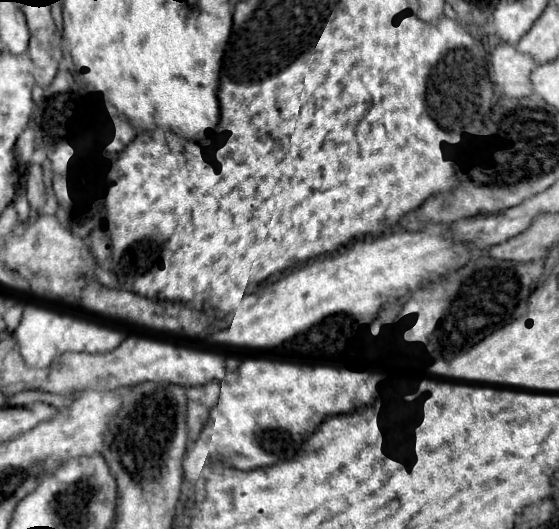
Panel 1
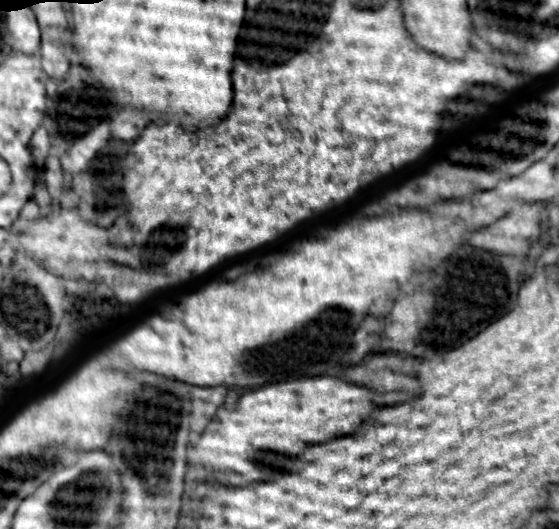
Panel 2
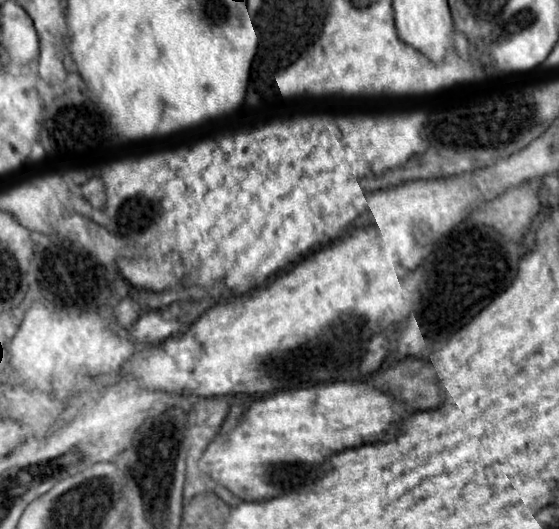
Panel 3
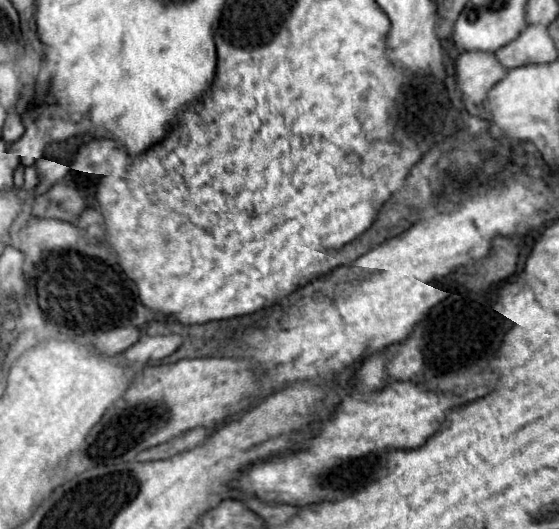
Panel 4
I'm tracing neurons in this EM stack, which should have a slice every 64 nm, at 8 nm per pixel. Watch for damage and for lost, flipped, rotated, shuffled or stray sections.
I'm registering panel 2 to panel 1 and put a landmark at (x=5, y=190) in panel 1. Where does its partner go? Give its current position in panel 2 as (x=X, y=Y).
(x=25, y=184)

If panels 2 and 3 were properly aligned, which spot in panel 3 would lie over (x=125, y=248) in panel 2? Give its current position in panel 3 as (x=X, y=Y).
(x=100, y=208)

